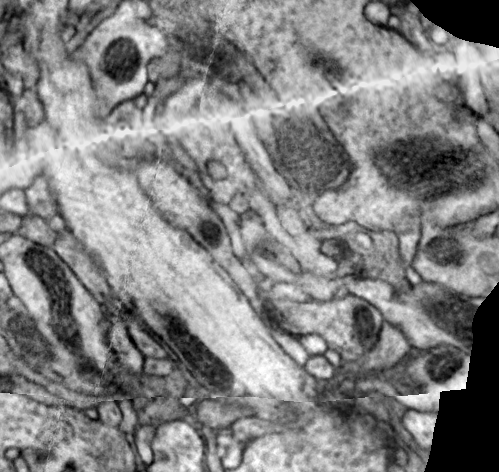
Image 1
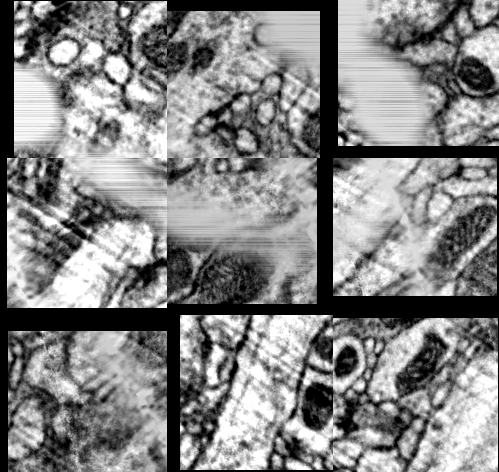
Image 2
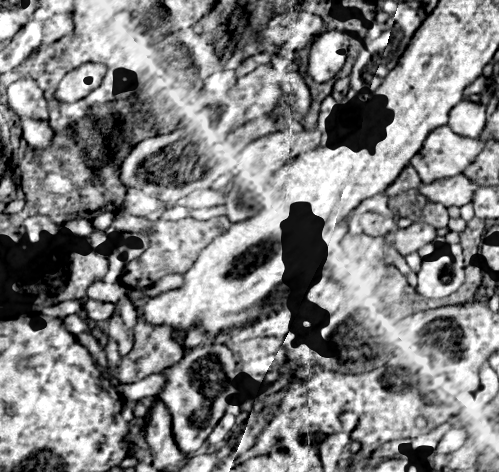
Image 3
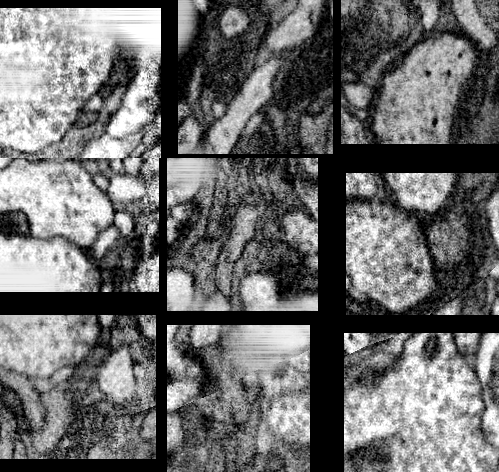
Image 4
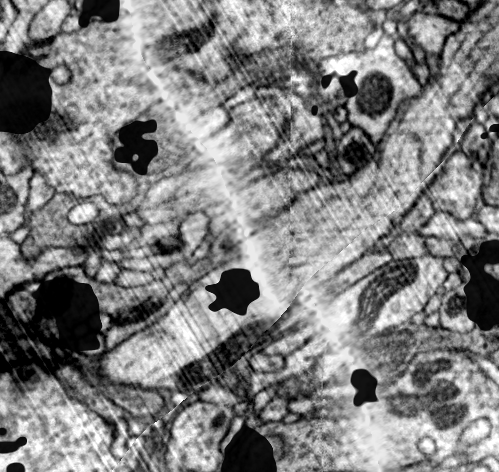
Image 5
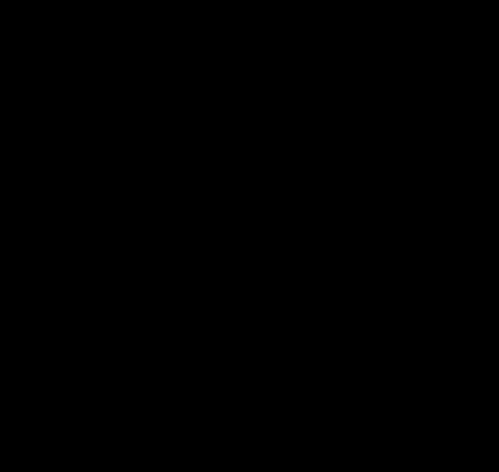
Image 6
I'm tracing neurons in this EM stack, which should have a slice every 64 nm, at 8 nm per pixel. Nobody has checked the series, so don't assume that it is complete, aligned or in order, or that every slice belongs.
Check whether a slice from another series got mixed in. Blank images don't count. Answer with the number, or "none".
4

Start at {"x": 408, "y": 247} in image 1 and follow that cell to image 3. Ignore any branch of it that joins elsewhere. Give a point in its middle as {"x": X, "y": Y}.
{"x": 39, "y": 134}

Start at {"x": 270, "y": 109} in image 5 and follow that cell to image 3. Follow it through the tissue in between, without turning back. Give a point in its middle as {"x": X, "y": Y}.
{"x": 167, "y": 168}

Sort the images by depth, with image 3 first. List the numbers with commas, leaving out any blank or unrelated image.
3, 2, 5, 1

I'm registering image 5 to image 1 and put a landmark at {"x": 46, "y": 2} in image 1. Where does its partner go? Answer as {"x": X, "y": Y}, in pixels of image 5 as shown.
{"x": 464, "y": 57}

